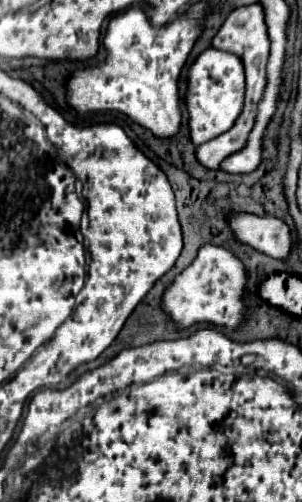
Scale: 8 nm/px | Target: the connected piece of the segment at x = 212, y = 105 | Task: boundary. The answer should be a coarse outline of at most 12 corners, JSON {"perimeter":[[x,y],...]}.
{"perimeter":[[206,49],[188,71],[194,145],[226,133],[244,109],[246,75]]}

